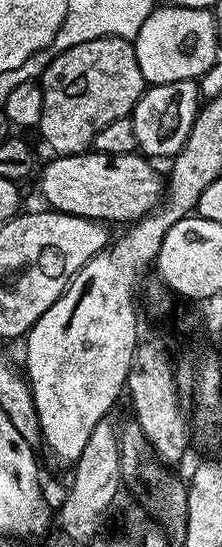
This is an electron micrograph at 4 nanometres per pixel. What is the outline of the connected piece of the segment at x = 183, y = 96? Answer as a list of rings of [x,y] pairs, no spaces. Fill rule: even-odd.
[[[193,80],[157,82],[149,85],[143,96],[137,100],[136,107],[132,109],[130,115],[134,124],[137,151],[152,160],[175,158],[182,148],[182,144],[186,144],[186,140],[190,136],[190,128],[194,124],[201,105],[200,87]]]

